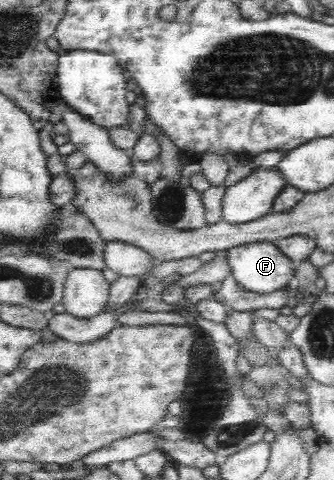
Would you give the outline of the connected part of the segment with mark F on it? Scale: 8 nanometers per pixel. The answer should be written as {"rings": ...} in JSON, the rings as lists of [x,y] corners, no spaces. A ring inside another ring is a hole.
{"rings":[[[252,242],[242,246],[234,246],[227,250],[226,260],[231,268],[231,274],[236,283],[255,294],[269,294],[283,290],[294,276],[294,263],[272,242]]]}

